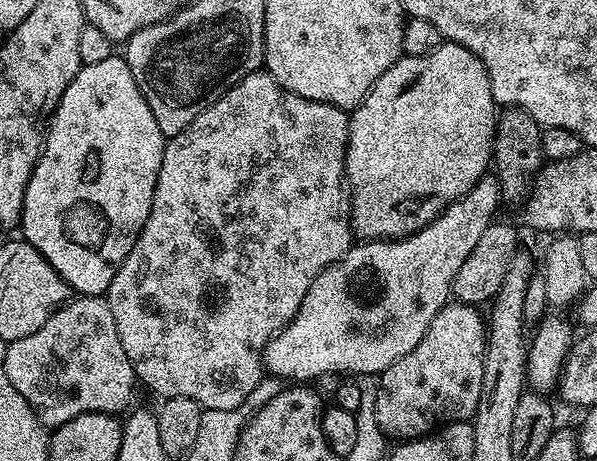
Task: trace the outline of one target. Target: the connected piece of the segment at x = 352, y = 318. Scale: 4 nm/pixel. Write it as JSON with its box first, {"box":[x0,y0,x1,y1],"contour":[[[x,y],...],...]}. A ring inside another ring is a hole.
{"box":[263,174,501,382],"contour":[[[486,174],[465,196],[461,196],[459,200],[451,204],[437,220],[427,224],[412,236],[405,236],[399,240],[370,240],[357,243],[336,264],[331,264],[326,270],[322,270],[322,274],[318,274],[318,278],[314,278],[310,290],[306,292],[306,298],[302,300],[299,314],[265,346],[263,358],[265,373],[272,375],[273,372],[273,377],[284,382],[312,382],[315,376],[328,376],[331,372],[348,372],[344,374],[361,372],[362,375],[368,376],[371,372],[373,374],[384,372],[391,364],[398,362],[398,358],[402,358],[402,354],[410,354],[410,350],[414,350],[414,346],[418,346],[418,342],[422,342],[422,334],[426,334],[430,322],[434,322],[437,314],[444,309],[445,304],[449,303],[452,296],[452,279],[458,274],[458,266],[462,266],[462,262],[466,262],[466,254],[470,254],[470,250],[474,250],[478,238],[482,238],[482,230],[486,230],[489,224],[493,223],[495,216],[492,215],[495,214],[496,207],[501,207],[501,204],[500,182],[495,175]]]}

